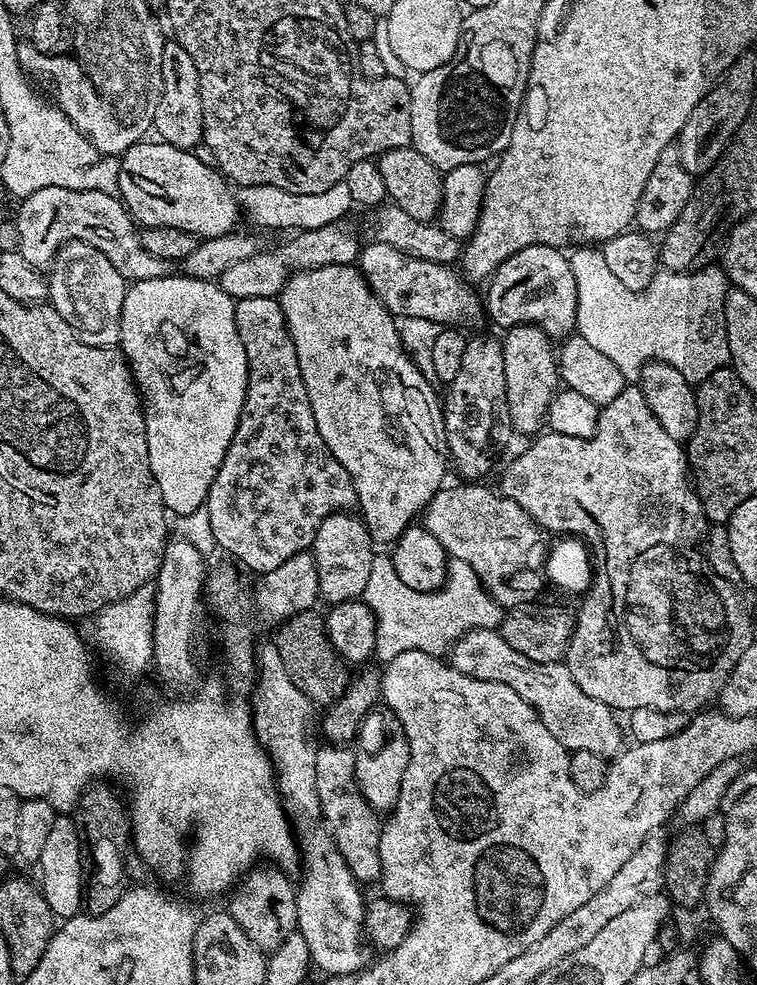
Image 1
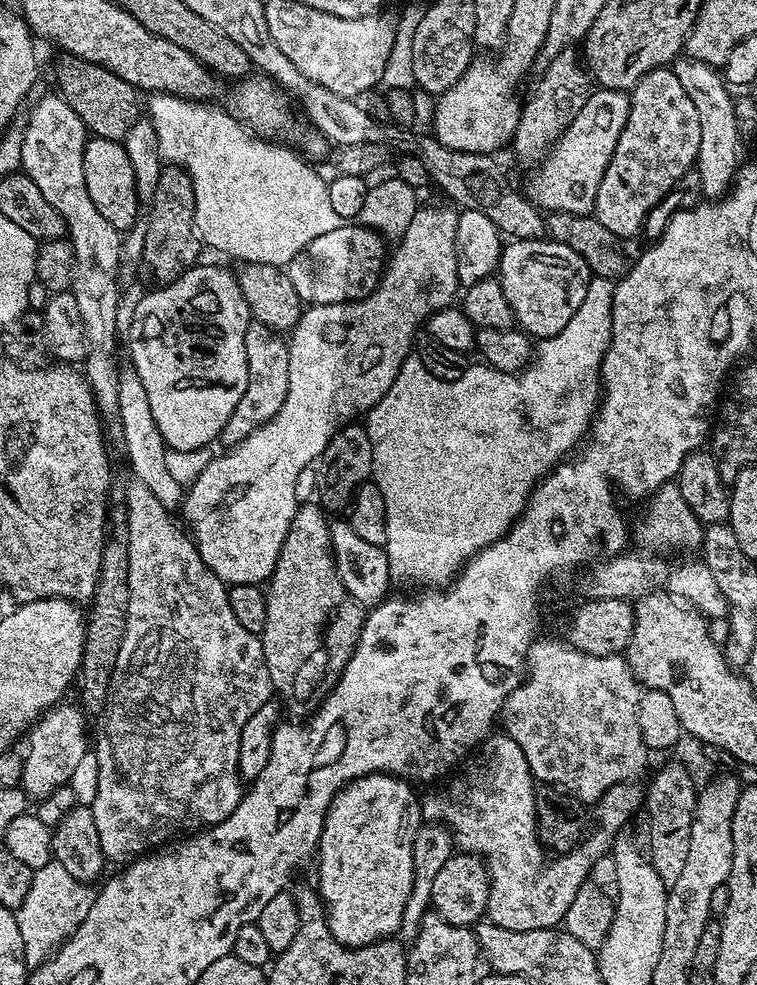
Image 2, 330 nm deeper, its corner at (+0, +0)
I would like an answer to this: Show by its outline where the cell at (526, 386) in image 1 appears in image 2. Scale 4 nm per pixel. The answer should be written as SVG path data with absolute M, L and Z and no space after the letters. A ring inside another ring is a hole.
M551 238L541 240L509 239L500 253L498 279L502 294L510 304L513 321L519 331L537 341L549 340L574 318L586 299L586 290L593 275L586 258L582 258L570 246Z

